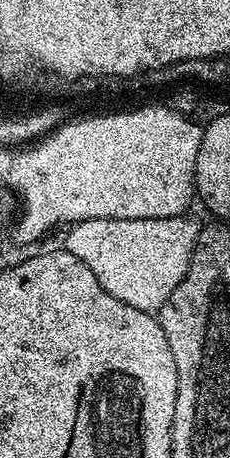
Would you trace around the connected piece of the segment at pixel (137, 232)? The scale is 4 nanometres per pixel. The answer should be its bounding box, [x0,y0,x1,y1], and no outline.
[64,214,200,313]

